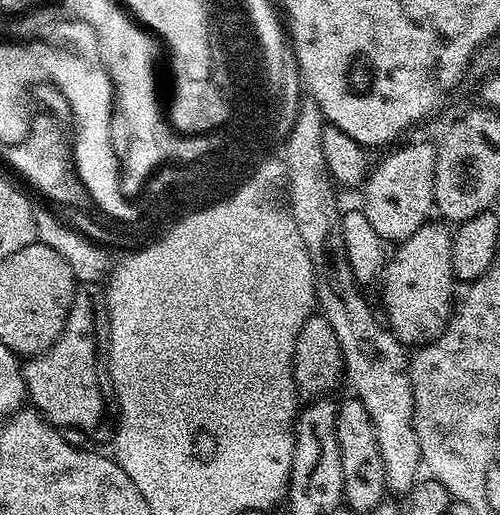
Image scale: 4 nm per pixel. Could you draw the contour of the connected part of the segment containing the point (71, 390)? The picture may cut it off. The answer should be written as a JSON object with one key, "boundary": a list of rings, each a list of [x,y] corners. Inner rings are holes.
{"boundary":[[[83,283],[74,292],[74,300],[68,309],[66,324],[58,340],[42,354],[27,358],[21,364],[29,402],[47,423],[59,429],[79,427],[86,435],[98,435],[106,426],[107,428],[111,426],[112,400],[115,398],[115,393],[108,366],[109,341],[110,322],[106,312],[106,297],[103,288],[98,283]]]}

